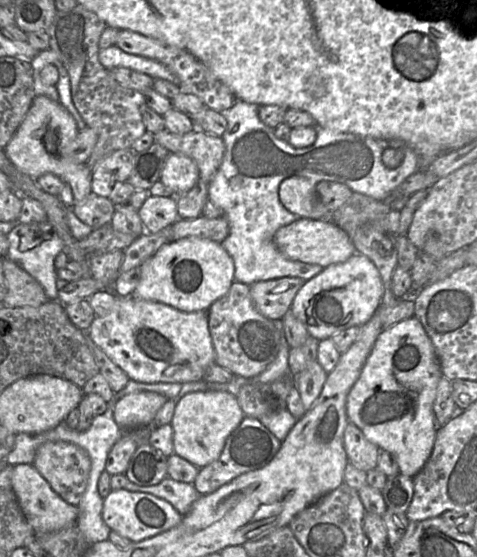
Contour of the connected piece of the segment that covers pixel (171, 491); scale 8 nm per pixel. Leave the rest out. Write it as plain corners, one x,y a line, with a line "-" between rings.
164,478
161,482
150,486
137,485
127,481
124,485
131,492
145,492
168,501
181,515
186,515
193,503
201,496
192,483
184,483

